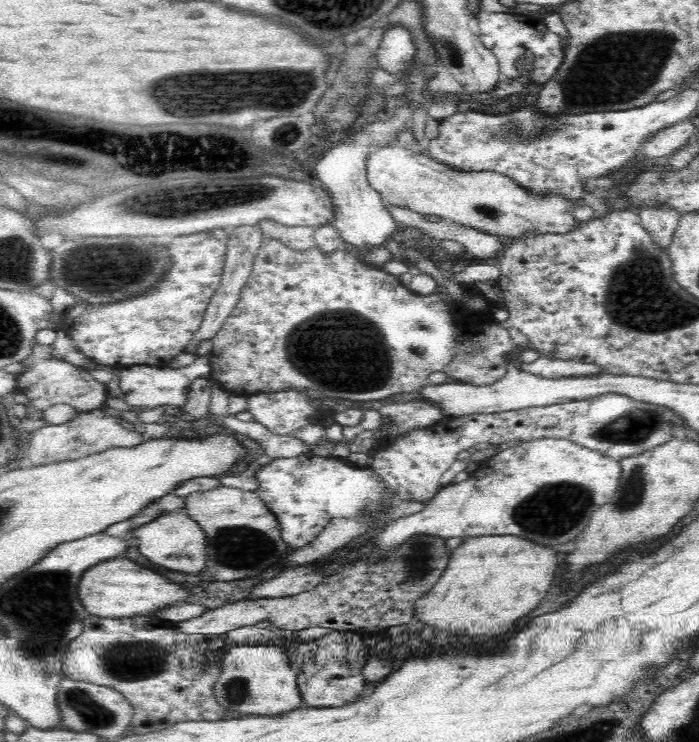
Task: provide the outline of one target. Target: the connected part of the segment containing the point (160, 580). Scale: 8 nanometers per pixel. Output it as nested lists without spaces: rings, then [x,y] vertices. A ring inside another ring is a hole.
[[[122,558],[106,560],[90,568],[90,572],[84,572],[77,593],[82,606],[88,612],[96,616],[106,616],[106,618],[126,618],[126,616],[136,616],[136,614],[150,614],[158,608],[182,602],[190,596],[190,592],[182,588],[182,584],[172,582],[154,570],[142,568],[136,562],[122,560]]]

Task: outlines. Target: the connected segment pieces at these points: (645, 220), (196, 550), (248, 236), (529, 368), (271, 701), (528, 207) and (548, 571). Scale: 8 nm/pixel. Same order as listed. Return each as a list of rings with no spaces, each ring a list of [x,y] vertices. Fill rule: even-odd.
[[[654,204],[654,206],[642,206],[637,215],[640,217],[642,228],[646,229],[655,244],[667,249],[682,214],[671,206]]]
[[[184,512],[161,514],[157,520],[131,531],[125,537],[134,538],[138,542],[138,552],[162,568],[188,574],[205,571],[208,546],[206,534]]]
[[[258,224],[233,227],[230,229],[230,232],[231,235],[227,242],[223,277],[220,286],[212,295],[200,328],[195,332],[194,338],[185,350],[185,352],[190,352],[190,354],[194,354],[194,356],[197,356],[196,350],[198,350],[198,344],[200,344],[202,340],[211,340],[216,332],[224,326],[224,322],[226,322],[226,319],[230,317],[230,314],[234,311],[234,308],[236,308],[241,290],[246,286],[246,281],[252,272],[256,252],[258,252],[258,248],[262,246],[263,240],[266,237]]]
[[[539,355],[532,362],[523,363],[520,370],[544,378],[564,378],[564,376],[596,376],[605,374],[600,365],[587,363],[586,361],[564,360],[558,358],[544,357]]]
[[[238,645],[231,649],[222,660],[222,672],[214,684],[216,702],[228,710],[240,712],[241,715],[276,716],[300,707],[303,698],[297,687],[297,674],[290,667],[285,648],[276,645]]]
[[[391,144],[378,147],[370,153],[367,160],[367,179],[372,188],[381,195],[386,206],[402,206],[408,210],[427,215],[434,214],[441,219],[450,220],[470,228],[475,228],[486,234],[496,236],[509,236],[516,240],[529,233],[536,234],[564,234],[570,232],[572,228],[580,226],[582,221],[573,215],[574,205],[591,206],[594,209],[595,218],[604,218],[612,212],[602,198],[584,198],[582,203],[574,204],[568,197],[558,195],[558,193],[546,193],[538,195],[528,191],[522,185],[516,183],[514,179],[498,172],[459,172],[456,168],[451,168],[448,164],[443,164],[421,151],[408,148],[402,144]]]
[[[518,536],[468,538],[452,552],[442,580],[414,603],[414,614],[422,624],[468,636],[502,636],[514,632],[520,620],[530,614],[552,586],[556,552],[530,544]],[[510,556],[510,558],[500,558]],[[496,584],[496,590],[490,586]]]

